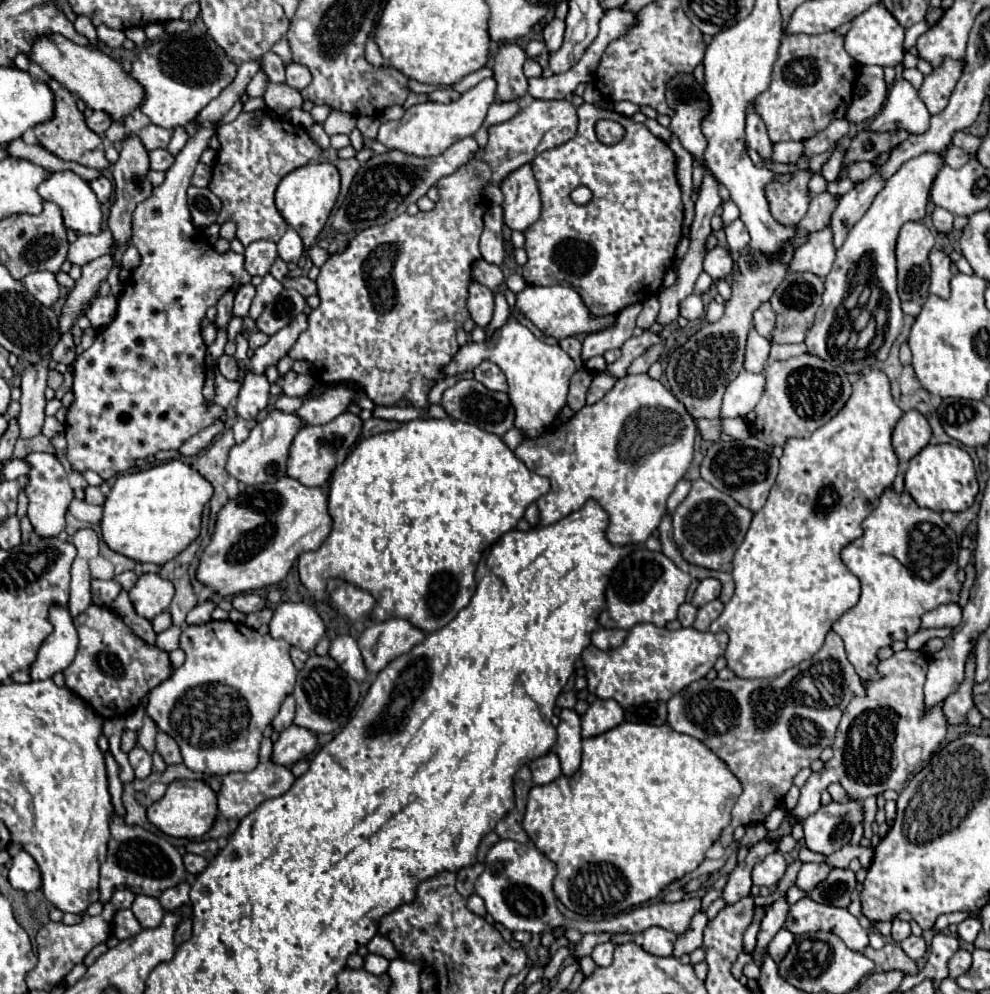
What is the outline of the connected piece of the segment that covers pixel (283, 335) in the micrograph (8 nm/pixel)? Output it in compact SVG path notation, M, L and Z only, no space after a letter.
M304 313L296 315L286 327L274 333L266 345L256 349L254 357L250 359L250 369L256 373L264 373L268 365L276 365L290 351L290 347L296 343L300 333L306 331L306 327L308 327L308 315Z

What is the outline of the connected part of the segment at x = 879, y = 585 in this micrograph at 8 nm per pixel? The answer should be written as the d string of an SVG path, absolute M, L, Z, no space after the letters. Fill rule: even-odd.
M892 487L882 493L878 507L862 521L862 527L864 535L842 549L844 565L862 583L862 595L854 607L834 621L832 631L842 637L848 661L854 665L856 673L862 679L876 679L876 651L880 647L890 647L892 641L906 641L914 635L920 627L920 615L946 603L958 603L962 589L962 583L956 579L960 545L956 533L942 521L940 513L918 507L906 491L896 493Z

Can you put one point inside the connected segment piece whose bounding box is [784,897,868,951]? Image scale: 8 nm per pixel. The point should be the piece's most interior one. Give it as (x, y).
(806, 916)

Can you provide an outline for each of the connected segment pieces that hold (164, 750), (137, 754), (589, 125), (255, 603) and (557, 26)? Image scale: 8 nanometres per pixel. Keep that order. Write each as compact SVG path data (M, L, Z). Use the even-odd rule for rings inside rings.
M158 733L156 735L156 751L162 755L162 759L168 763L168 765L174 765L174 763L182 763L182 755L180 755L180 749L178 749L178 743L168 735L168 733Z
M134 747L128 753L128 759L130 759L130 765L134 767L138 779L144 779L144 777L150 775L150 771L152 771L152 757L150 757L150 753L146 749Z
M584 103L578 107L578 119L580 125L576 137L536 155L532 161L542 197L542 213L540 219L524 231L528 261L522 267L522 275L530 285L564 283L574 287L594 315L620 313L624 307L642 303L656 295L666 269L670 269L676 259L676 245L682 239L684 213L680 185L676 179L676 155L668 143L654 137L644 123L634 123L630 117L616 111ZM598 119L620 121L626 129L624 139L616 145L602 145L594 133L594 123ZM580 185L586 185L592 191L592 199L586 205L576 205L570 199L570 193Z
M242 593L242 595L236 595L232 599L232 605L234 605L234 609L242 611L244 615L248 615L248 613L262 611L266 607L266 601L256 593Z
M552 19L546 27L544 27L544 43L546 43L546 49L550 53L558 51L562 47L562 39L564 39L564 21L562 19Z

